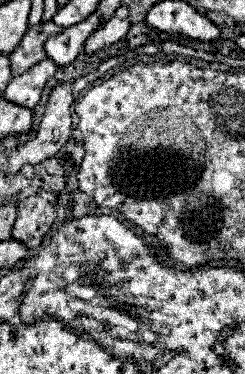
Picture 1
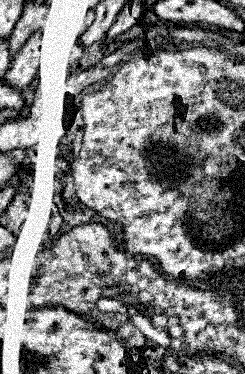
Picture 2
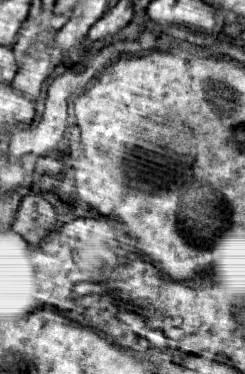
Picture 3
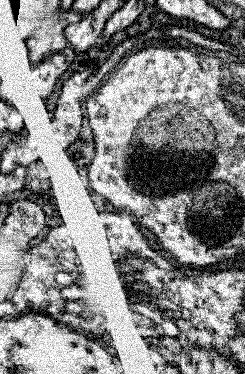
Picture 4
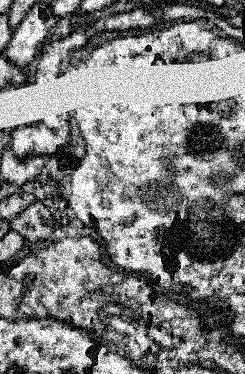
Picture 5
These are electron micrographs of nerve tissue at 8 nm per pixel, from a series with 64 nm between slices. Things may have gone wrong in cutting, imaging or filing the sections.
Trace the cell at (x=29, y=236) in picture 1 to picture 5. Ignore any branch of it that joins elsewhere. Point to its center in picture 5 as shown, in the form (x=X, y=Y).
(x=35, y=225)

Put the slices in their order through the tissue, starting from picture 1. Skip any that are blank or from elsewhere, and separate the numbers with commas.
1, 4, 3, 2, 5

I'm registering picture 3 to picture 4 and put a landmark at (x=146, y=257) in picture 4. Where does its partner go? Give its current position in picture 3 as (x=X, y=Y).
(x=133, y=263)

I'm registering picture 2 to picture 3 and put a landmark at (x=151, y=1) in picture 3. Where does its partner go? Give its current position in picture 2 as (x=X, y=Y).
(x=157, y=2)

